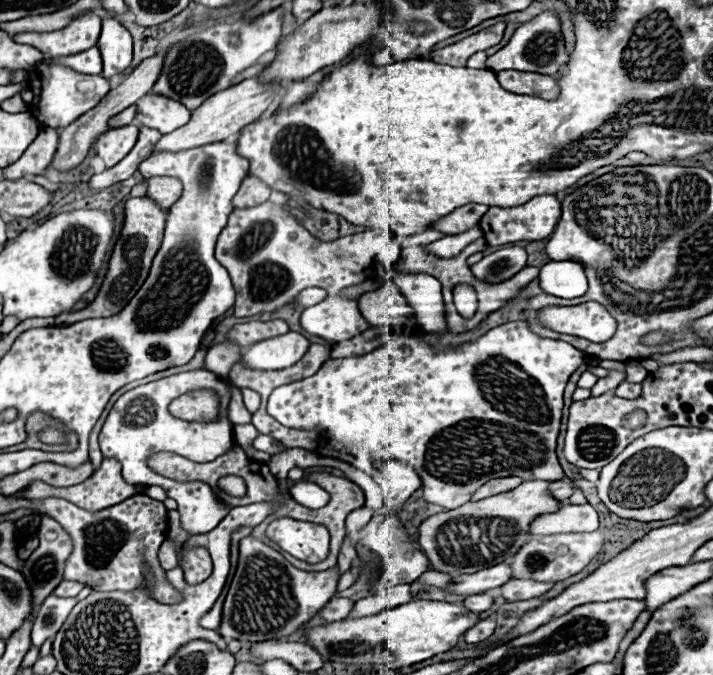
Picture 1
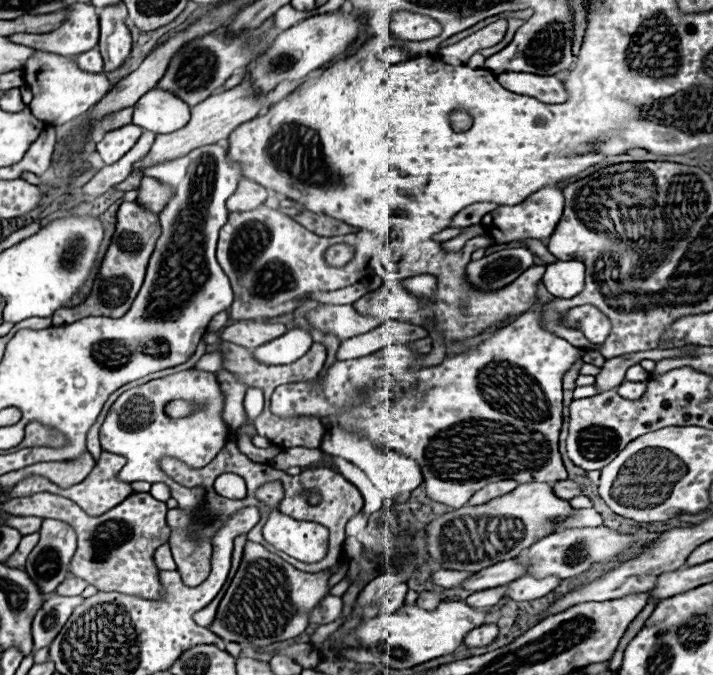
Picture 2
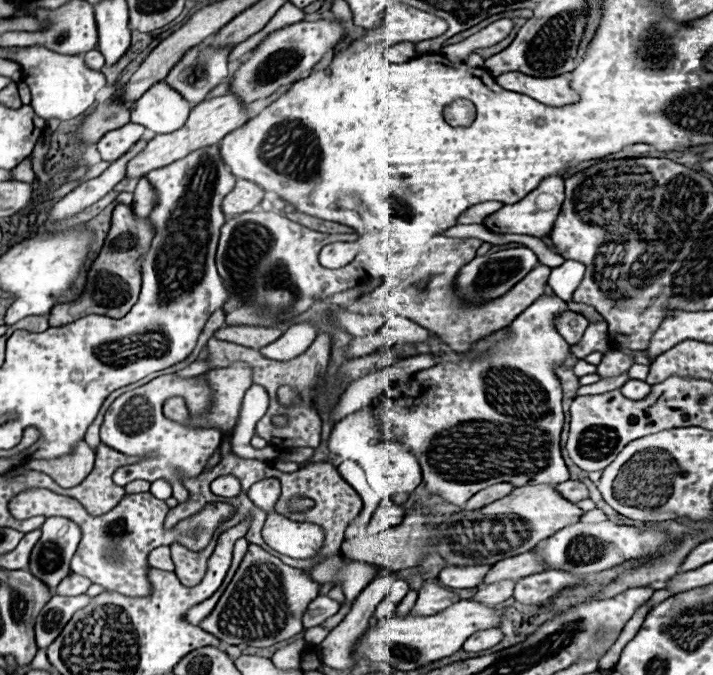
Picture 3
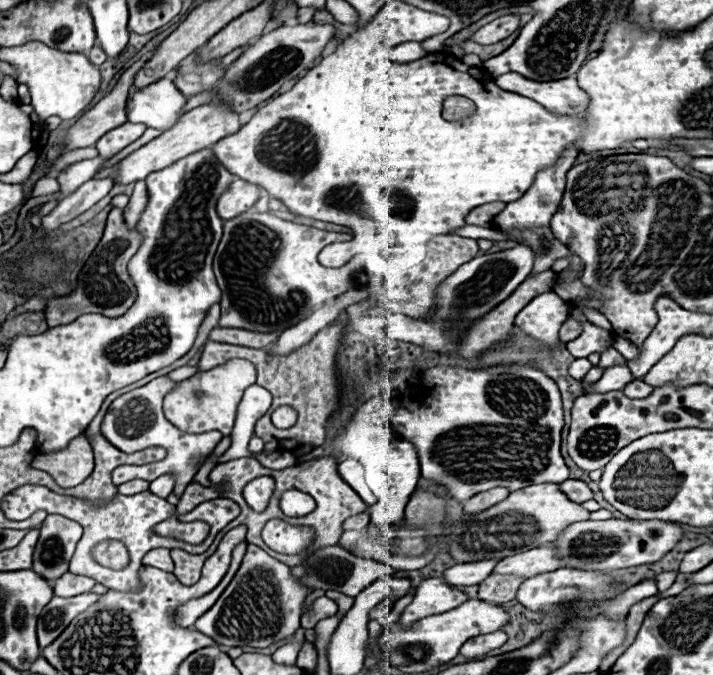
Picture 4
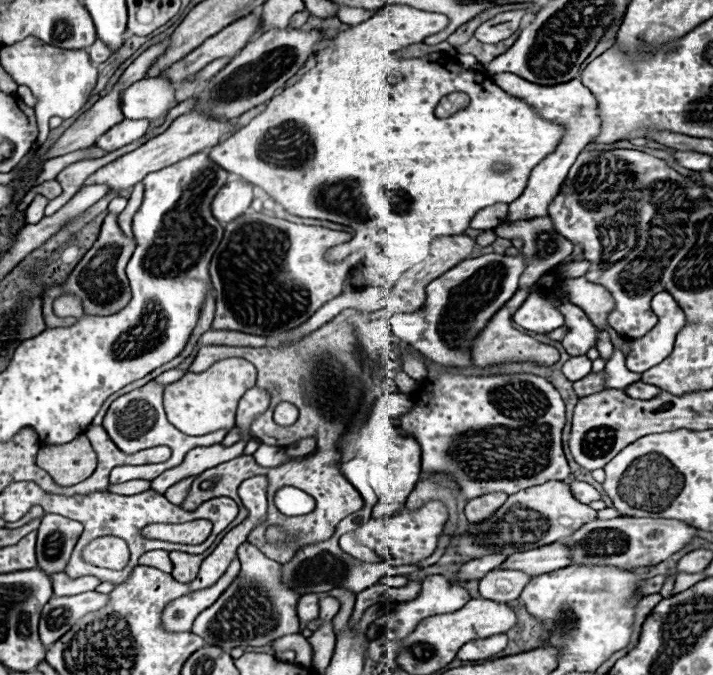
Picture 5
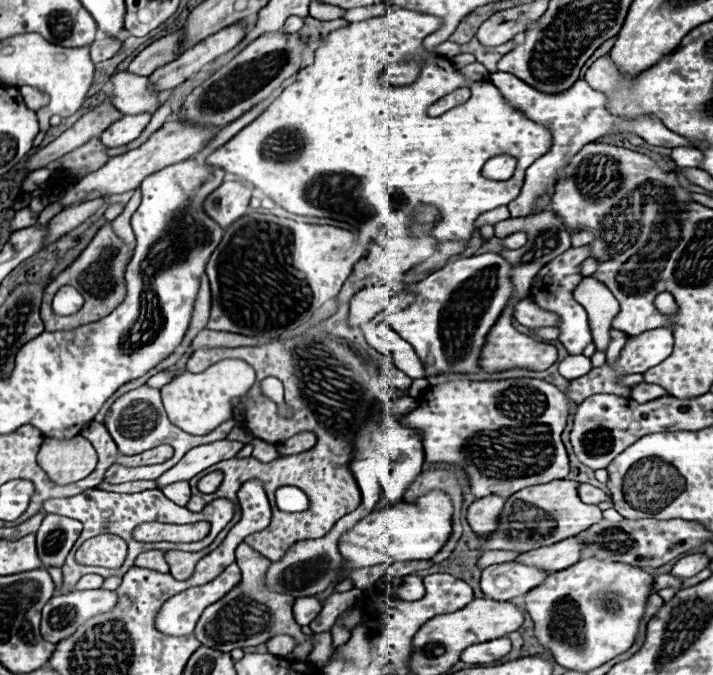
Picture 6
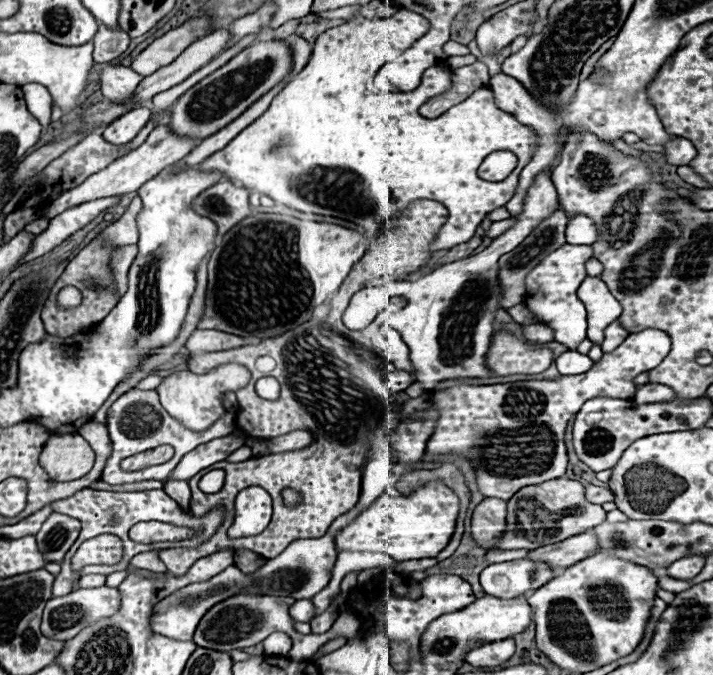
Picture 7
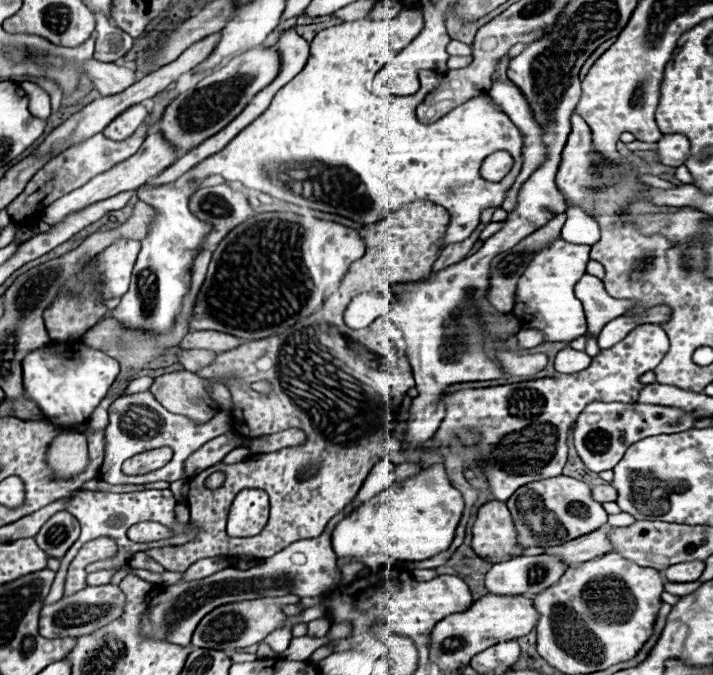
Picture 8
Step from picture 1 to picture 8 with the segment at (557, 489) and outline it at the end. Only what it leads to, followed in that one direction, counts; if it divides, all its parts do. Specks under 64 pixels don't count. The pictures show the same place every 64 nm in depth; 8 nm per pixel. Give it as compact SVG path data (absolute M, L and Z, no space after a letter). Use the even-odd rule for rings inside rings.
M606 484L606 486L592 486L592 500L604 504L604 502L616 502L616 490Z

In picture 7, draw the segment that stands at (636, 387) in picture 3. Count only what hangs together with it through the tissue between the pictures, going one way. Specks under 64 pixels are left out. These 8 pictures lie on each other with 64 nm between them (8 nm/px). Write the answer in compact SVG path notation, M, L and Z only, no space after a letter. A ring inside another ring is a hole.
M644 384L644 386L638 386L634 400L636 400L636 404L652 404L652 402L660 402L660 400L678 400L678 396L668 386Z

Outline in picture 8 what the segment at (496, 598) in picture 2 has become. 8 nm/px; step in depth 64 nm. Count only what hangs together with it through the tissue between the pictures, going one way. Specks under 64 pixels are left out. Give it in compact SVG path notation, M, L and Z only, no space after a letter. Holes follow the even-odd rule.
M514 556L494 564L484 576L484 586L496 596L534 596L560 580L564 568L568 566L554 556Z

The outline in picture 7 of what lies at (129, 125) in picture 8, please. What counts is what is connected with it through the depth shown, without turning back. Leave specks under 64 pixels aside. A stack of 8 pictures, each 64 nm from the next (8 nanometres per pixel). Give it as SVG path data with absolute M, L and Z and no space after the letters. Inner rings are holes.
M134 108L132 112L126 112L124 116L116 118L112 124L108 124L102 132L104 140L110 144L128 144L136 134L146 126L152 112L150 108Z

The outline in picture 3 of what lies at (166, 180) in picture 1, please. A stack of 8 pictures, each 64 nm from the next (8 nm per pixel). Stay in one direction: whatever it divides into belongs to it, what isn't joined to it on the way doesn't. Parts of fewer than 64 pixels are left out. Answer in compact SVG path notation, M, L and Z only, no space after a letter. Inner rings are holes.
M140 178L138 186L134 190L134 202L132 202L134 214L144 218L156 208L156 204L158 204L158 194L156 194L154 186L146 178Z

